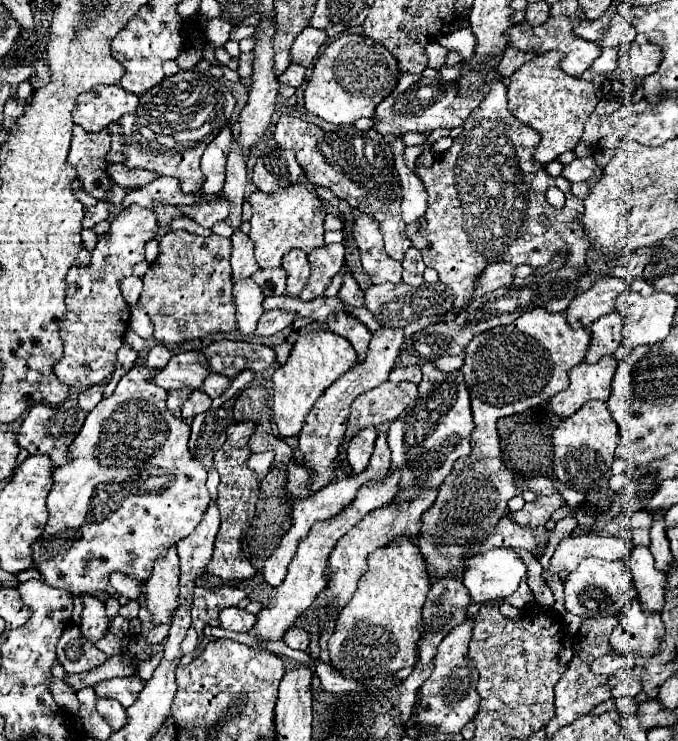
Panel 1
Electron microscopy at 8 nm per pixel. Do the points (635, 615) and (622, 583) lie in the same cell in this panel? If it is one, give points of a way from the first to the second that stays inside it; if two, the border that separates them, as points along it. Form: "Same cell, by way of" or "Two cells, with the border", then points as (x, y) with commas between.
Two cells, with the border (620, 613), (622, 613), (623, 608), (633, 598), (635, 598), (635, 596), (637, 596)

